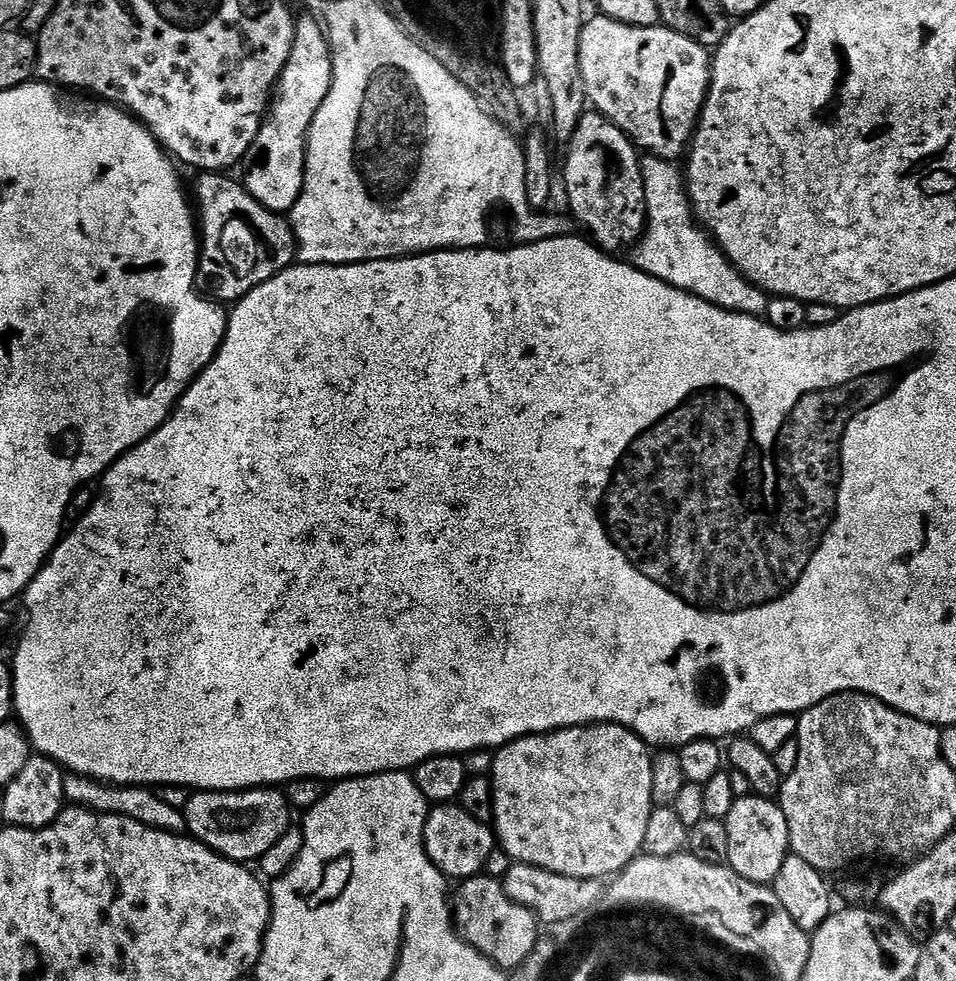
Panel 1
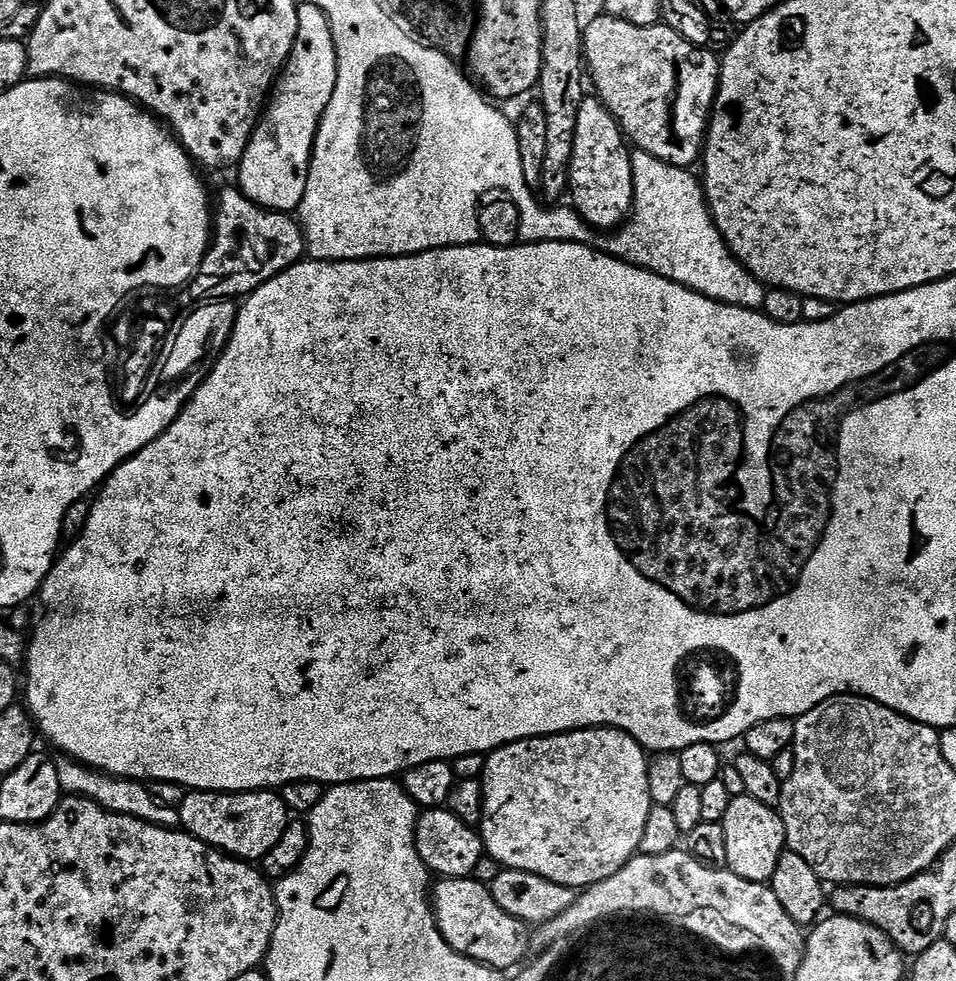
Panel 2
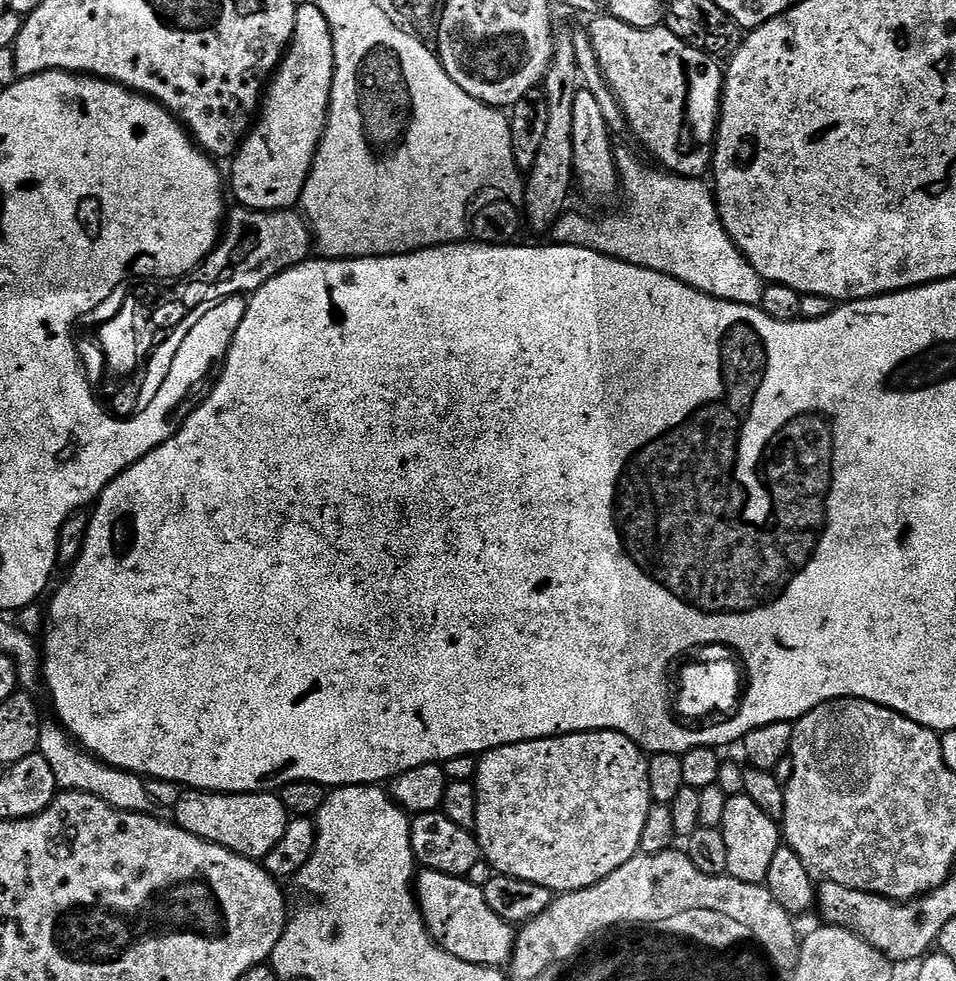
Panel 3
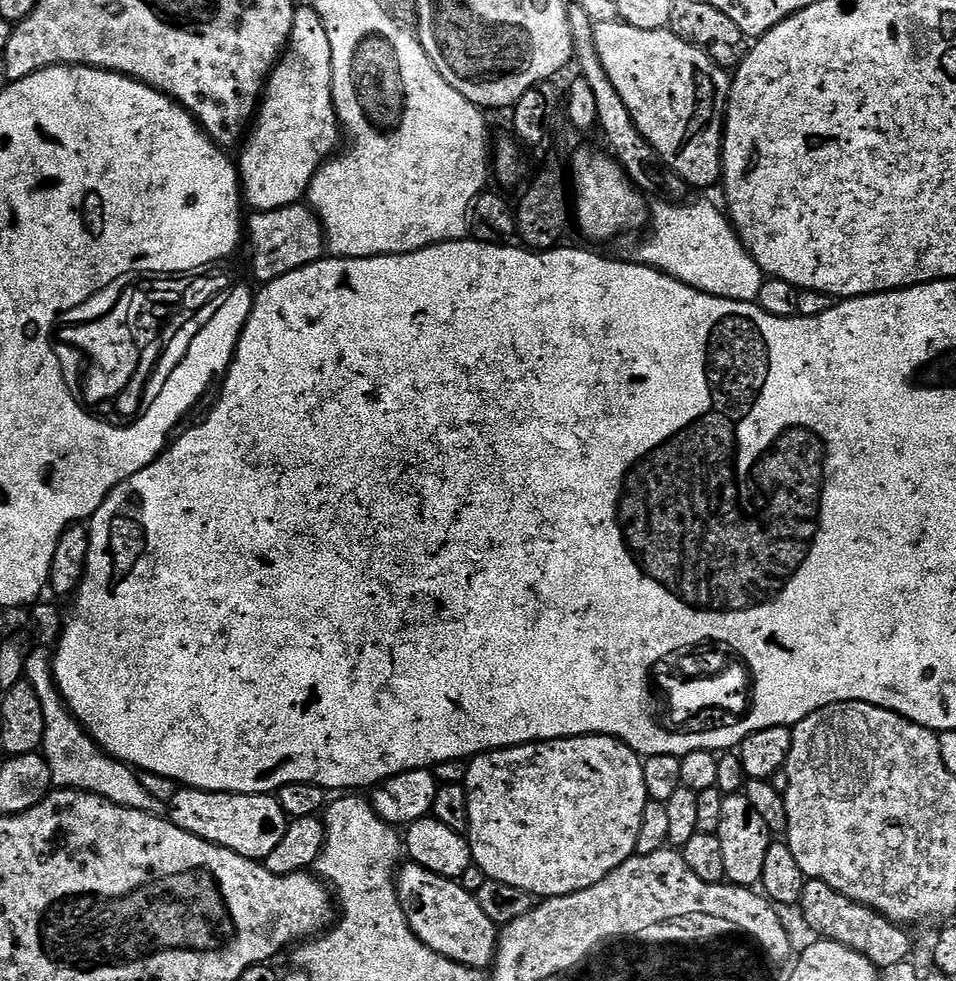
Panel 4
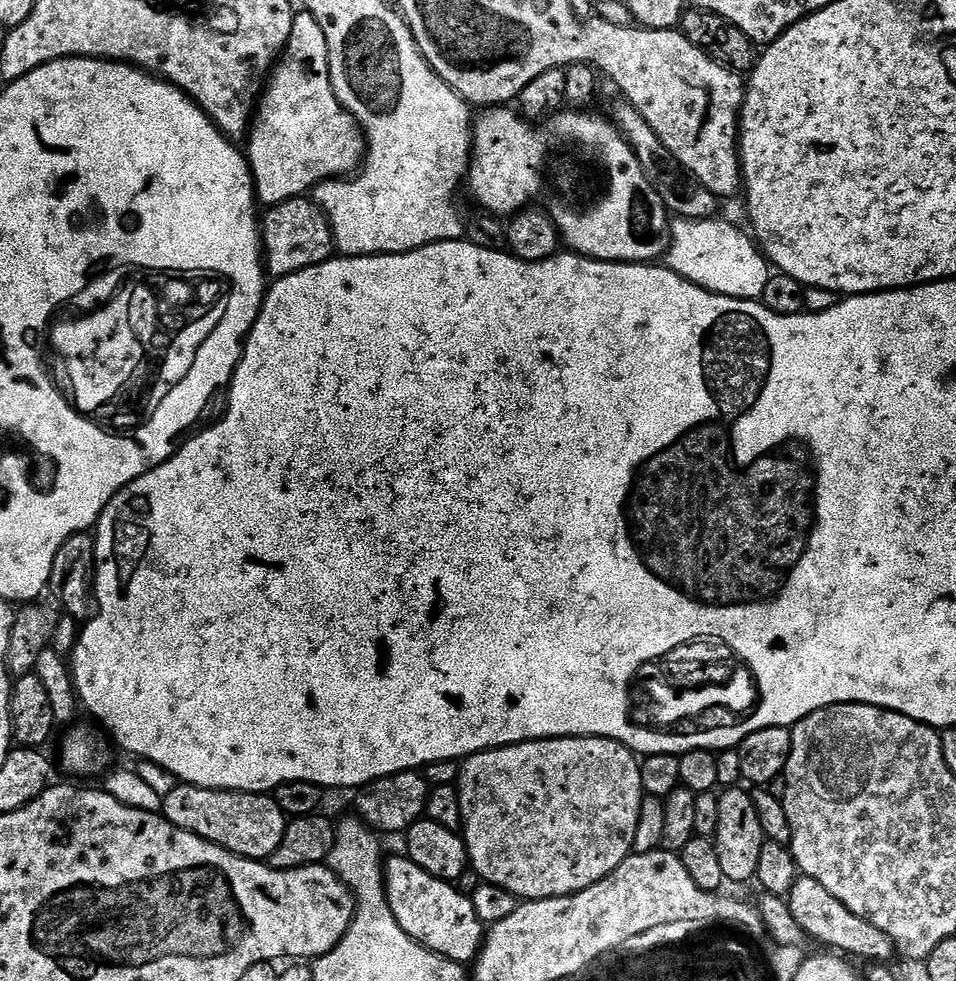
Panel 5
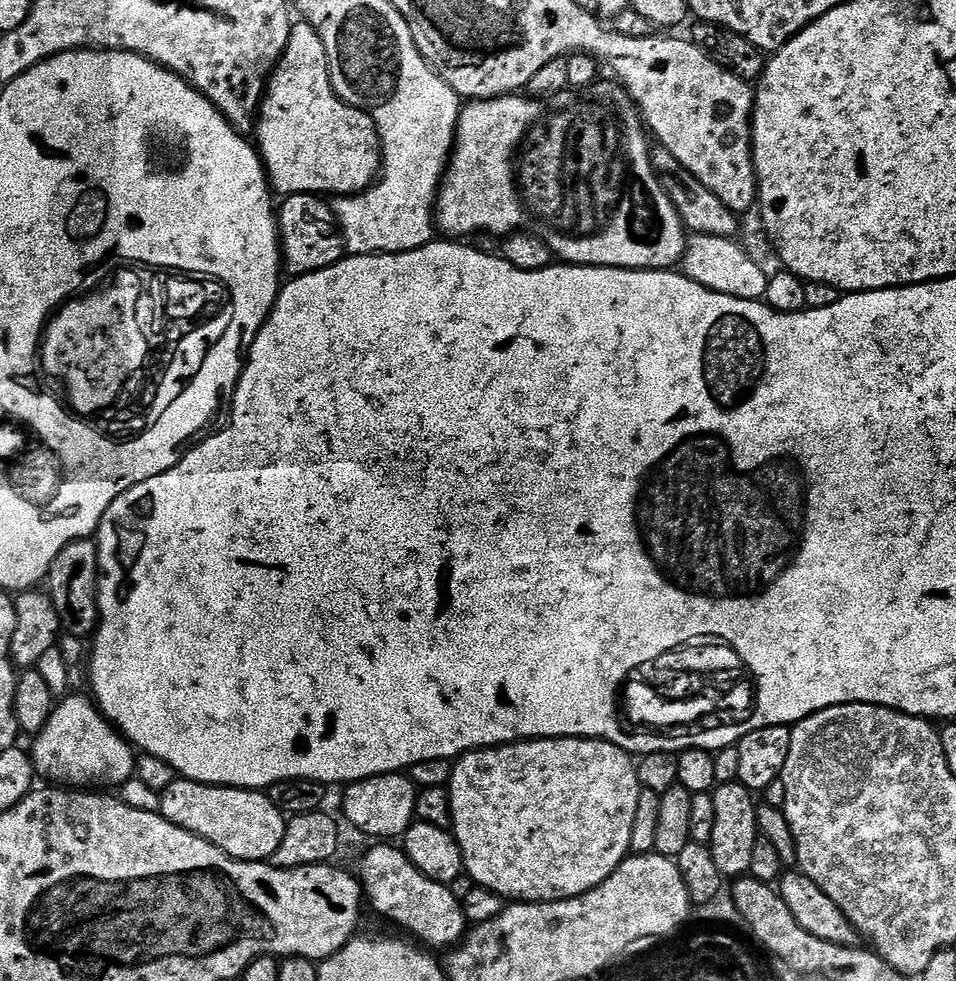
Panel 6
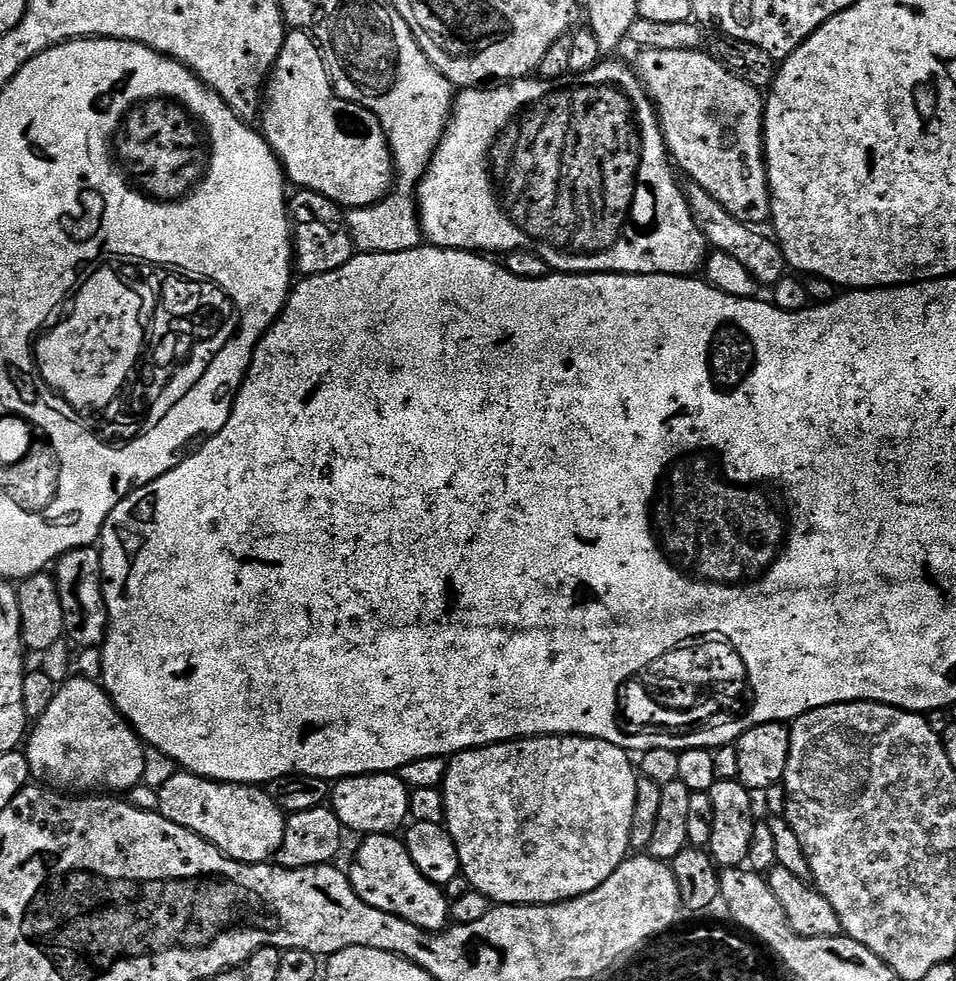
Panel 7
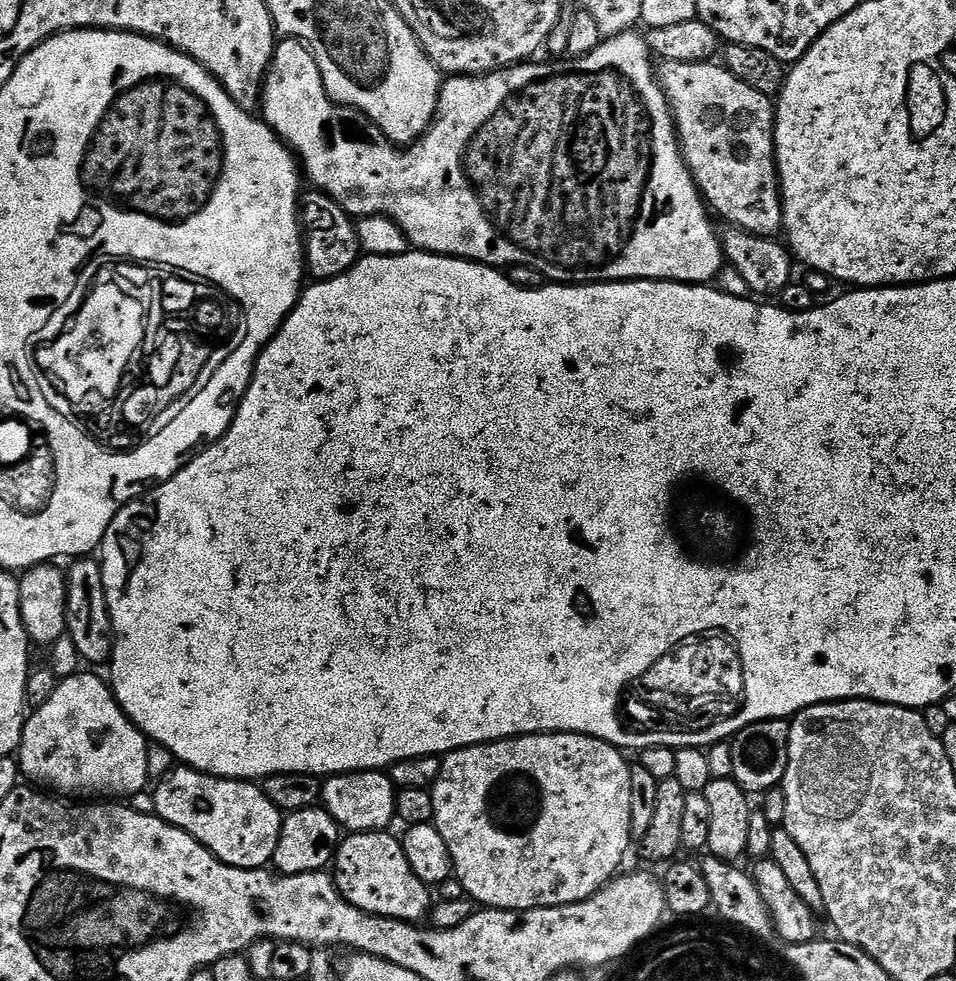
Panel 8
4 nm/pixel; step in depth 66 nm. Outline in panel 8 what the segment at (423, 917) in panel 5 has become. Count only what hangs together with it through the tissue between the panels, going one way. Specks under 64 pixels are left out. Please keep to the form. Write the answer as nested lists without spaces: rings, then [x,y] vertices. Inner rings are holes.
[[[391,831],[383,832],[354,832],[345,835],[340,841],[340,848],[336,852],[334,861],[334,879],[338,890],[346,898],[346,902],[350,902],[354,906],[358,906],[358,910],[369,912],[375,916],[389,916],[395,920],[406,920],[409,922],[420,922],[429,915],[430,909],[434,904],[434,896],[430,893],[429,885],[424,884],[418,878],[418,874],[414,874],[414,870],[410,870],[410,866],[406,862],[406,854],[404,853],[404,845],[399,839],[392,837]]]

